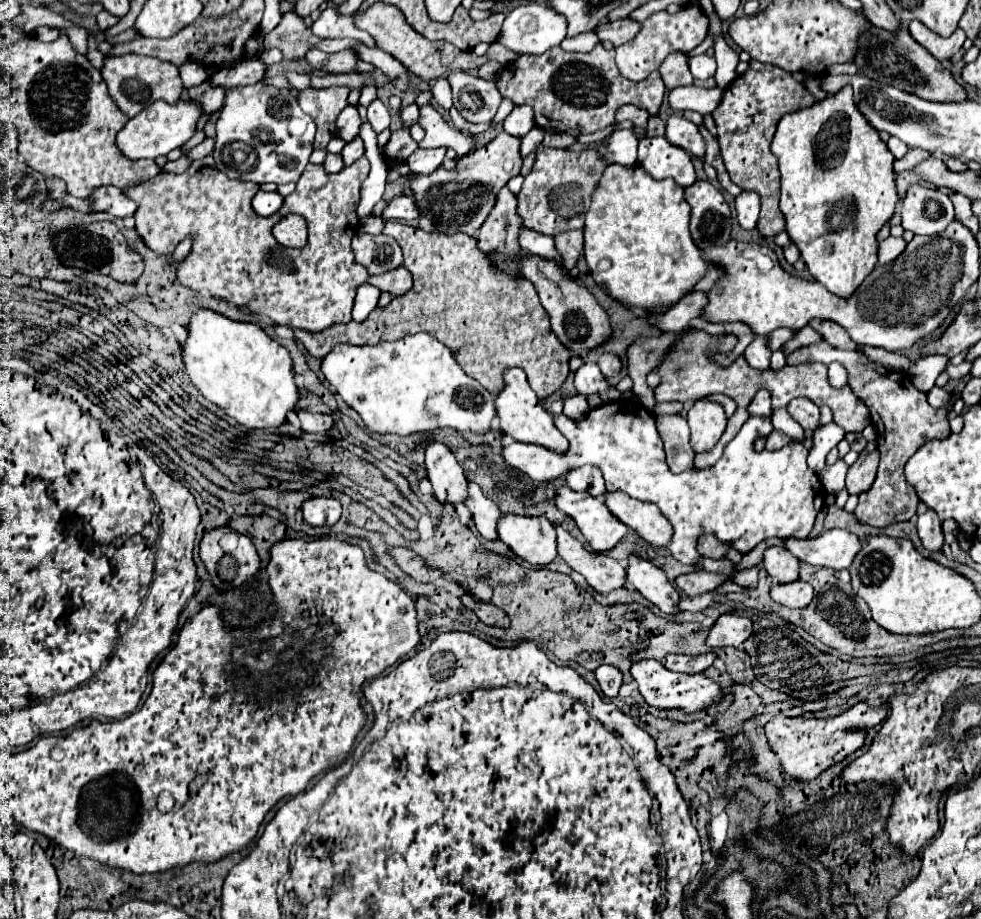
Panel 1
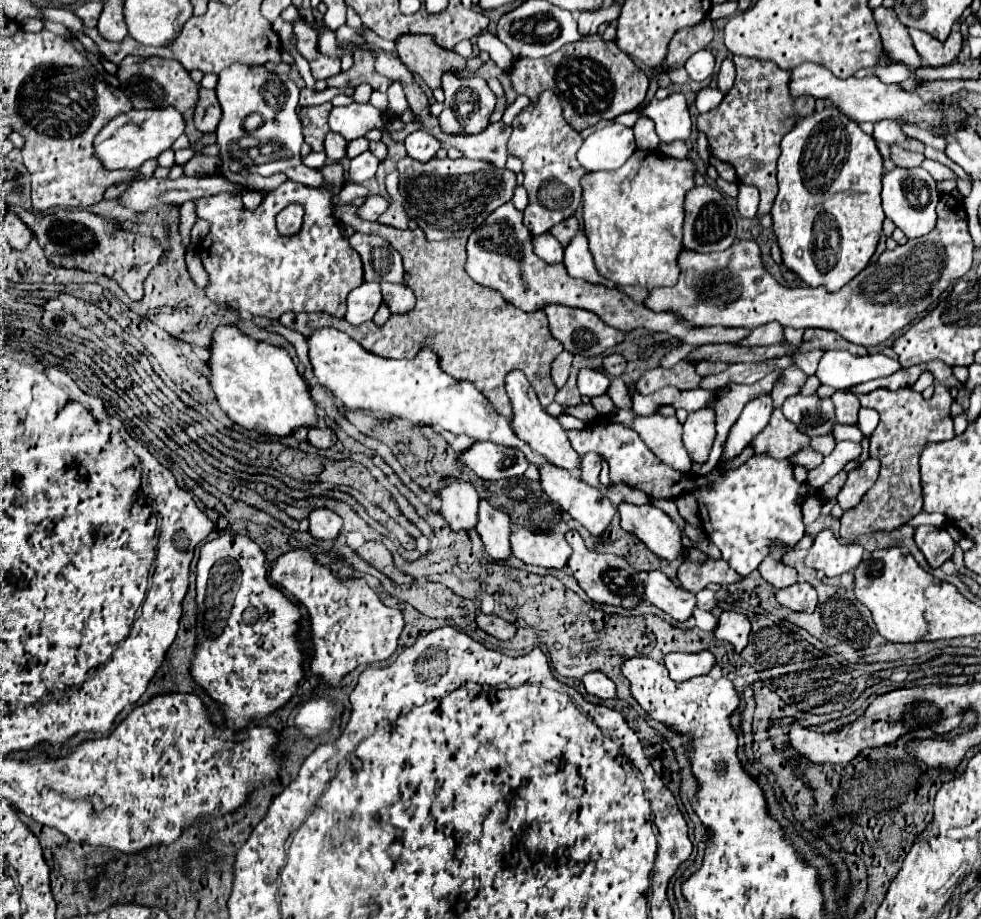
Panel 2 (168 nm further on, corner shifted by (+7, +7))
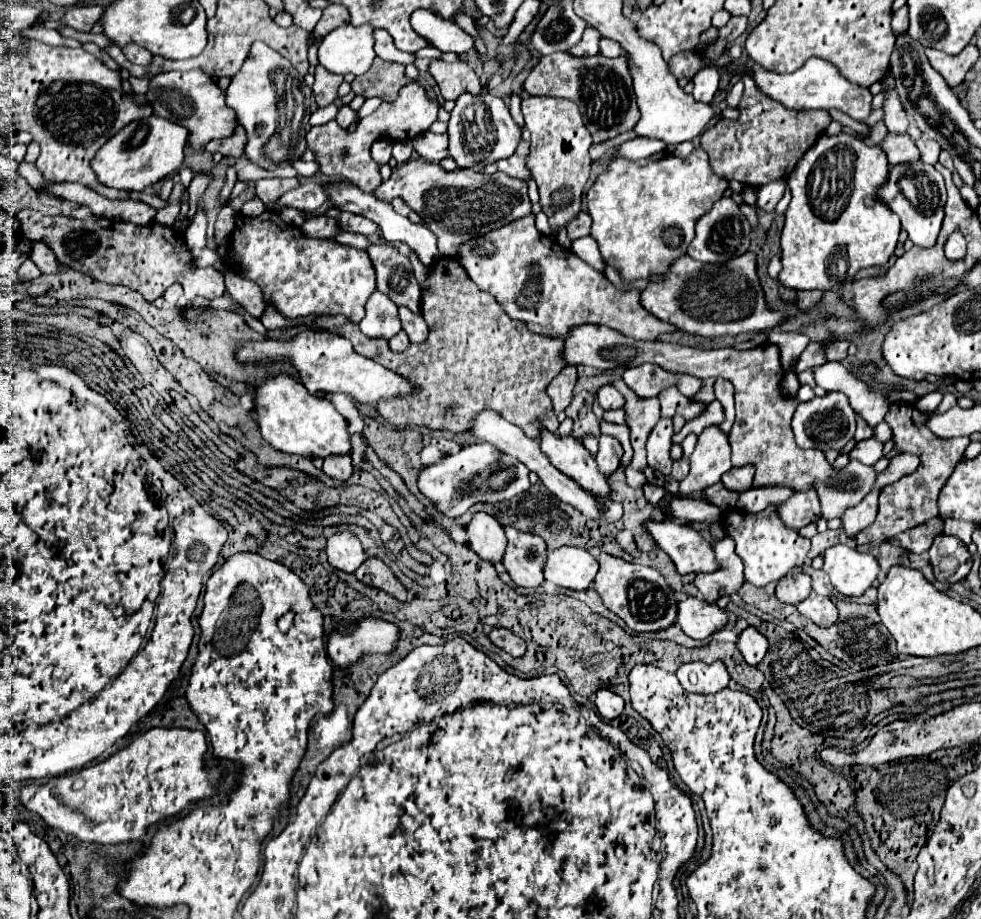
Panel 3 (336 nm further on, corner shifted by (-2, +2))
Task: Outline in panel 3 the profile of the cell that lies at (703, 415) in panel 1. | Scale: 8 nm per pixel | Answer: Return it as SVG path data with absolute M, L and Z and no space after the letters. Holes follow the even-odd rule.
M706 427L700 437L694 453L690 455L690 473L680 483L684 493L704 491L706 487L720 481L724 473L732 469L730 463L730 443L728 437L718 431L718 427Z

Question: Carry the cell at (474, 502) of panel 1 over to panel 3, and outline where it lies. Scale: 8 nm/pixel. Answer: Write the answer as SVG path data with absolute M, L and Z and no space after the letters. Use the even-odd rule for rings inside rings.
M504 527L508 537L504 567L518 587L540 587L544 583L546 543L532 533L520 533L514 527Z

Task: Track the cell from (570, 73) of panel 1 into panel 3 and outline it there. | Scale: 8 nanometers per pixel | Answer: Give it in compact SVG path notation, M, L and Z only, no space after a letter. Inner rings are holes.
M552 53L542 57L540 63L530 71L524 89L530 95L548 95L574 101L582 111L594 143L604 143L624 131L632 131L640 119L626 57L606 59L602 55L572 57L568 53Z

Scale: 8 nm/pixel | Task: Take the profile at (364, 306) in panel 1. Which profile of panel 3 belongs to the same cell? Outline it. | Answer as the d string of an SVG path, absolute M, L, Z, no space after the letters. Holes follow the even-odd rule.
M374 293L366 303L366 317L360 321L360 331L372 339L392 339L402 329L398 319L398 307L382 293Z

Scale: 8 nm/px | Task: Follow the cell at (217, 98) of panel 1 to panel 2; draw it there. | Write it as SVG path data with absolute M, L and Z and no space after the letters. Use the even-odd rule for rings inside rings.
M199 88L199 100L195 106L195 126L201 132L213 132L217 128L217 122L221 120L221 108L215 96L215 90Z

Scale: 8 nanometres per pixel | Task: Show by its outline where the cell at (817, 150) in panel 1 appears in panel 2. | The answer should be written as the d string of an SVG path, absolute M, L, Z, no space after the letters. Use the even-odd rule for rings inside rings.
M827 106L811 116L799 116L793 128L783 136L781 156L777 162L779 192L771 218L783 252L783 264L807 286L825 286L825 290L837 292L867 266L879 242L881 224L885 218L881 208L883 172L883 158L875 140L865 134L857 122L845 118L845 114L841 114L841 110L835 106Z

